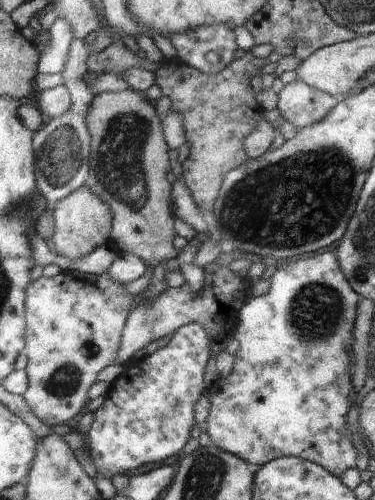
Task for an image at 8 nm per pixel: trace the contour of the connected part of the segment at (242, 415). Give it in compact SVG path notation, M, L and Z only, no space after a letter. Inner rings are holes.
M330 251L318 253L313 257L298 259L276 269L276 272L270 277L268 293L260 296L252 295L239 311L234 337L239 341L240 347L235 354L232 373L226 378L216 379L214 382L216 391L208 391L211 407L203 429L207 430L211 443L216 444L216 447L223 448L228 453L232 453L232 455L240 456L240 459L247 460L248 463L252 463L258 469L271 460L284 456L299 457L320 464L337 477L342 477L346 471L354 469L357 451L348 439L350 425L346 427L344 419L346 419L346 413L350 409L350 395L352 395L352 405L354 405L354 397L356 397L354 382L352 381L352 385L350 385L350 375L348 375L350 373L348 351L350 351L350 339L353 343L352 331L354 331L354 319L356 319L356 303L358 303L358 292L351 286L335 254Z

